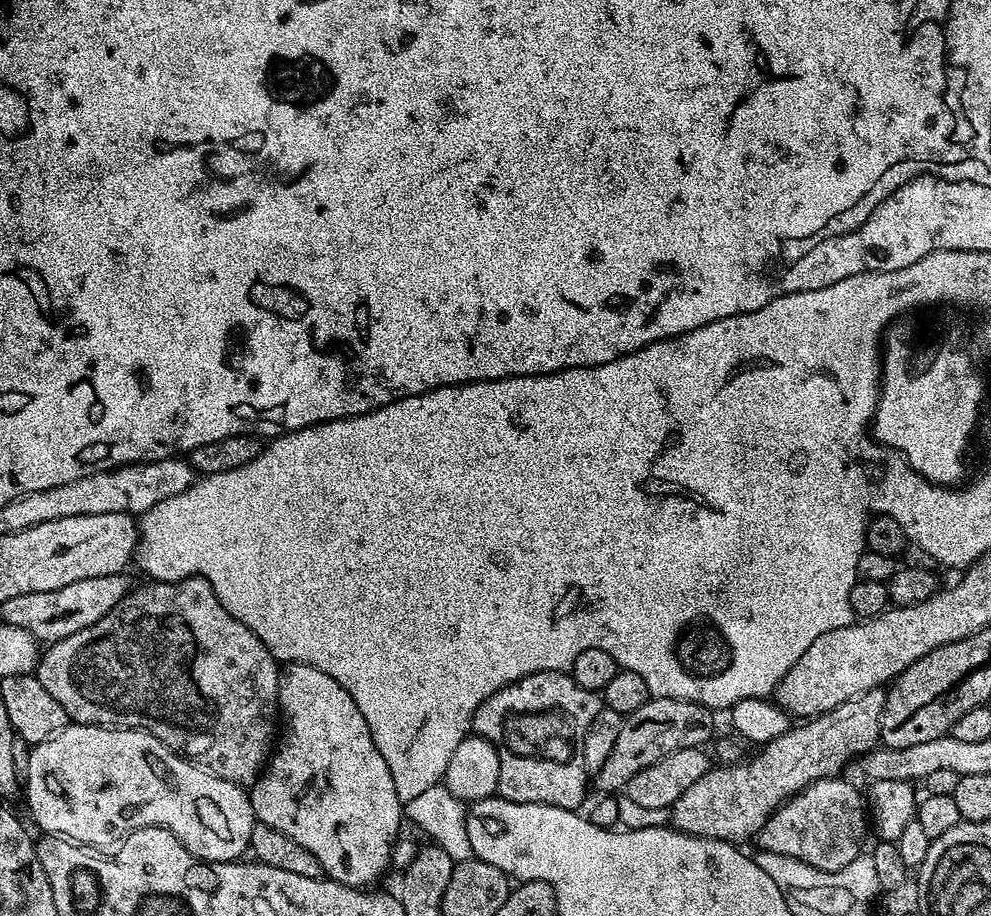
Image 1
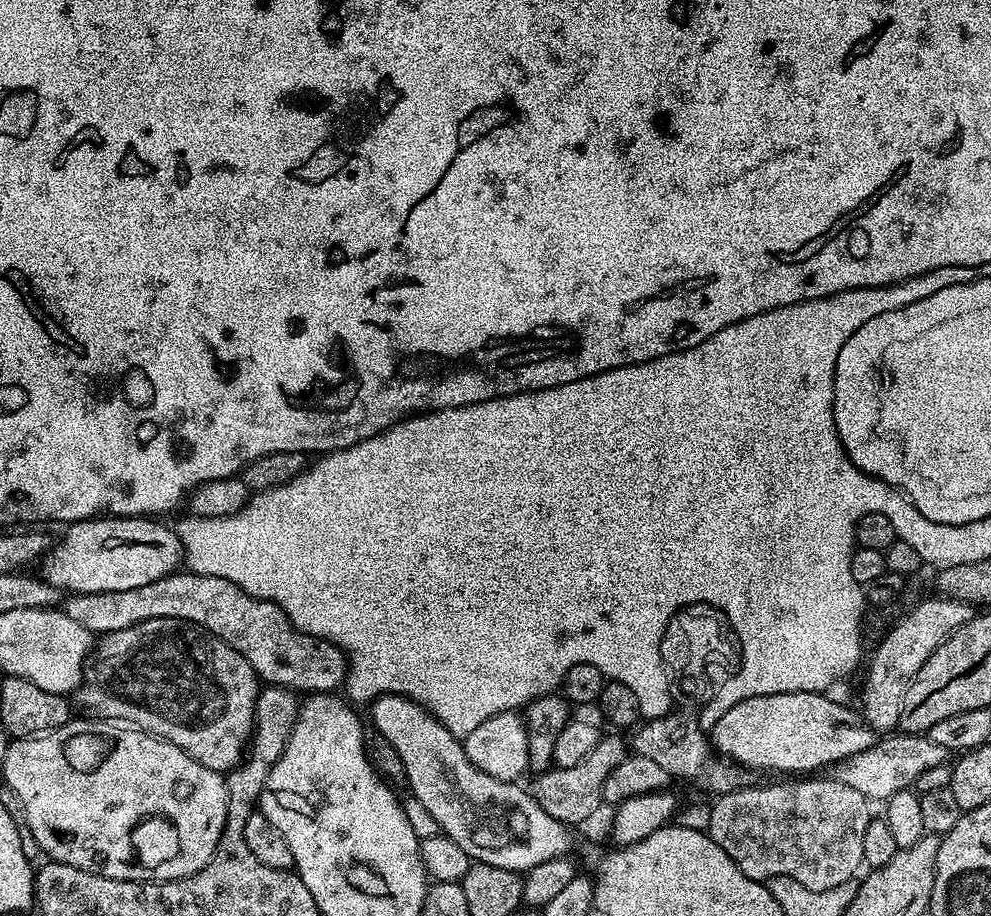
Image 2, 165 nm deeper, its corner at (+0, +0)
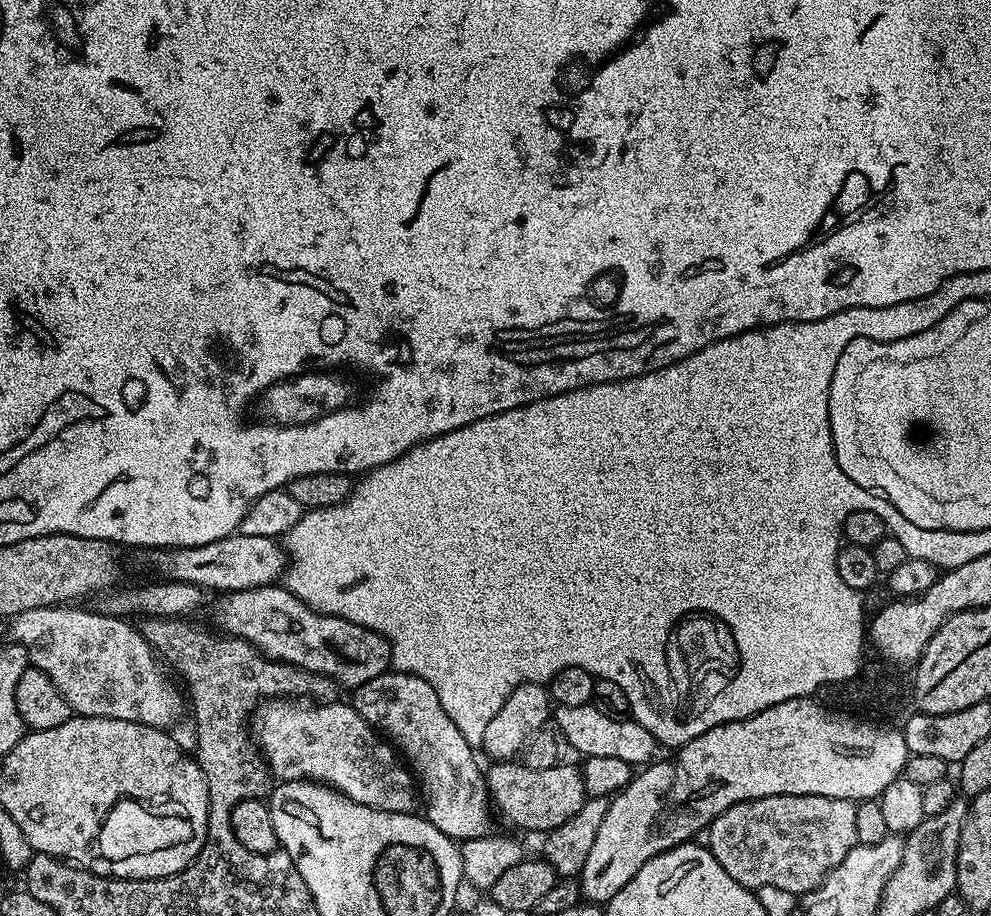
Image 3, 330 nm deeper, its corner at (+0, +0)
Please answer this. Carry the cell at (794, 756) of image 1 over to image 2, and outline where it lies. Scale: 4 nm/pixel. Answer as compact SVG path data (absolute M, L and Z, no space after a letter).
M933 595L933 600L924 600L917 608L912 608L884 637L872 656L872 665L868 668L868 681L864 684L864 708L862 715L866 723L880 734L888 734L900 728L902 718L902 702L906 702L906 690L910 690L913 678L922 670L926 658L934 654L934 650L954 630L958 630L966 622L970 622L974 615L971 604L963 604L961 600L949 600L946 596Z

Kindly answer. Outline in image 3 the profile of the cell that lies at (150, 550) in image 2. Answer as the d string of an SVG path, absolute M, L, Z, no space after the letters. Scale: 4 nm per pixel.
M237 531L226 538L218 538L218 542L206 542L206 546L190 546L189 548L146 548L143 549L144 564L161 572L161 577L177 580L183 584L193 584L208 589L212 594L265 588L267 584L276 584L286 571L286 553L279 539L267 536L258 538L254 534L242 534Z

